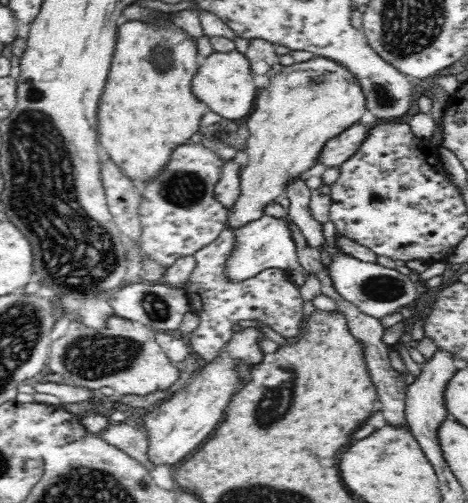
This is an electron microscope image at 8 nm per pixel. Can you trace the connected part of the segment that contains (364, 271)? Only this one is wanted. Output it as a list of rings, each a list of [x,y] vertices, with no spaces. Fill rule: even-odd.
[[[328,220],[322,225],[324,242],[321,250],[324,254],[327,275],[331,285],[342,299],[347,300],[358,307],[364,314],[381,317],[392,314],[396,308],[404,307],[415,300],[420,291],[410,278],[396,269],[390,269],[379,263],[364,262],[352,255],[340,251],[338,247],[338,233],[336,227]]]

